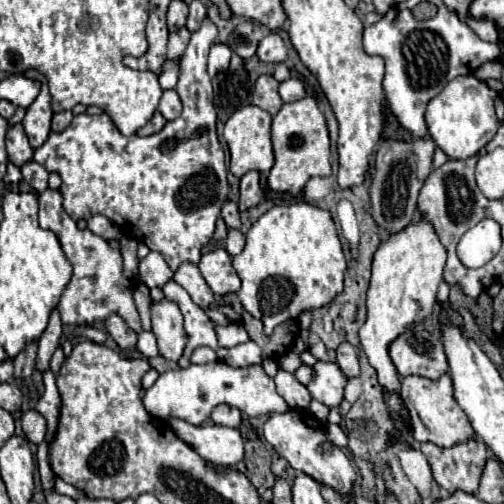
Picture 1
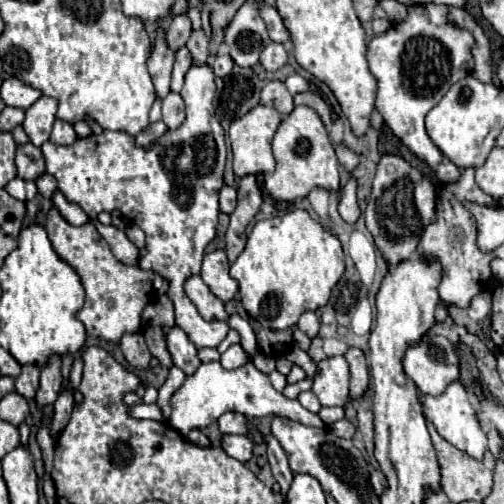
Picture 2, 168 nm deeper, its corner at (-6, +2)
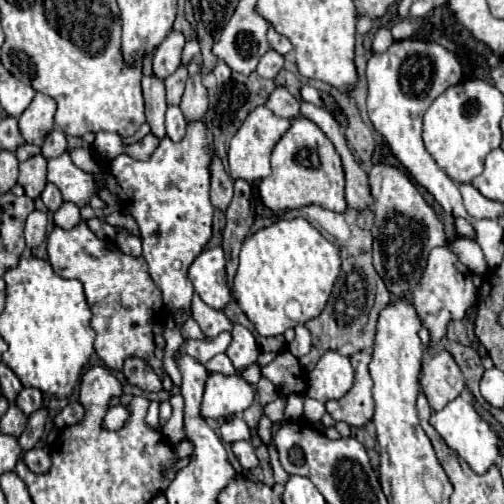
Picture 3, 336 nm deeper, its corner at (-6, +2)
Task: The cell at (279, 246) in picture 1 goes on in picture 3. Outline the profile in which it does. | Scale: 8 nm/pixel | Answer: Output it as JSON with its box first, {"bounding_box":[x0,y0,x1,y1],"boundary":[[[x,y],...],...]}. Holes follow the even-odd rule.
{"bounding_box":[233,218,341,336],"boundary":[[[305,218],[279,220],[249,236],[239,254],[233,294],[261,336],[277,336],[321,314],[341,272],[335,244],[325,240]]]}

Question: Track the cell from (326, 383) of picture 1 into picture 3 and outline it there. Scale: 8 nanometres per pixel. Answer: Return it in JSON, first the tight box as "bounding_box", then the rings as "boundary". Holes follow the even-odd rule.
{"bounding_box":[307,350,353,404],"boundary":[[[329,350],[327,354],[321,356],[317,366],[309,374],[307,396],[325,404],[329,400],[343,398],[351,386],[353,378],[349,358]]]}

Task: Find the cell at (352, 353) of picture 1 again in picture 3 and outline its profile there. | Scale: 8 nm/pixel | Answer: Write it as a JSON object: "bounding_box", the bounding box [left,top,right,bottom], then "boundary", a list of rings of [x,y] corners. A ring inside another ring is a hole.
{"bounding_box":[327,352,373,426],"boundary":[[[357,352],[351,356],[351,366],[355,368],[355,382],[353,388],[339,400],[327,402],[327,410],[333,420],[343,420],[349,426],[363,426],[373,416],[373,398],[371,388],[373,380],[369,376],[367,364],[371,360],[369,352]]]}

